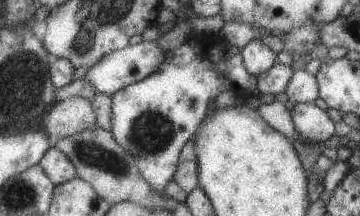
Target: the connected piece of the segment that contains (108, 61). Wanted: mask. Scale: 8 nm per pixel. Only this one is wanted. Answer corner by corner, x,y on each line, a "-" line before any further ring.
144,41
136,45
107,53
93,68
88,68
85,79
91,82
97,93
113,95
119,89
147,78
160,69
169,51
164,50
156,41

